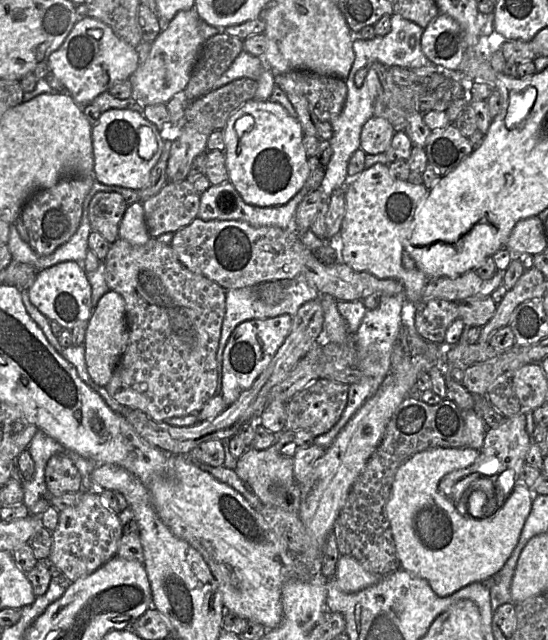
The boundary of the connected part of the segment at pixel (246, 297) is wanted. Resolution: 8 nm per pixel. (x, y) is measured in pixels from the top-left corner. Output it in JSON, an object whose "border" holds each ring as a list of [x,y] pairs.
{"border":[[[271,281],[253,287],[233,289],[226,294],[226,311],[221,327],[221,336],[217,350],[218,385],[217,394],[221,392],[221,371],[223,354],[229,338],[235,328],[248,320],[275,318],[281,315],[295,316],[305,303],[319,298],[320,293],[303,281]]]}

